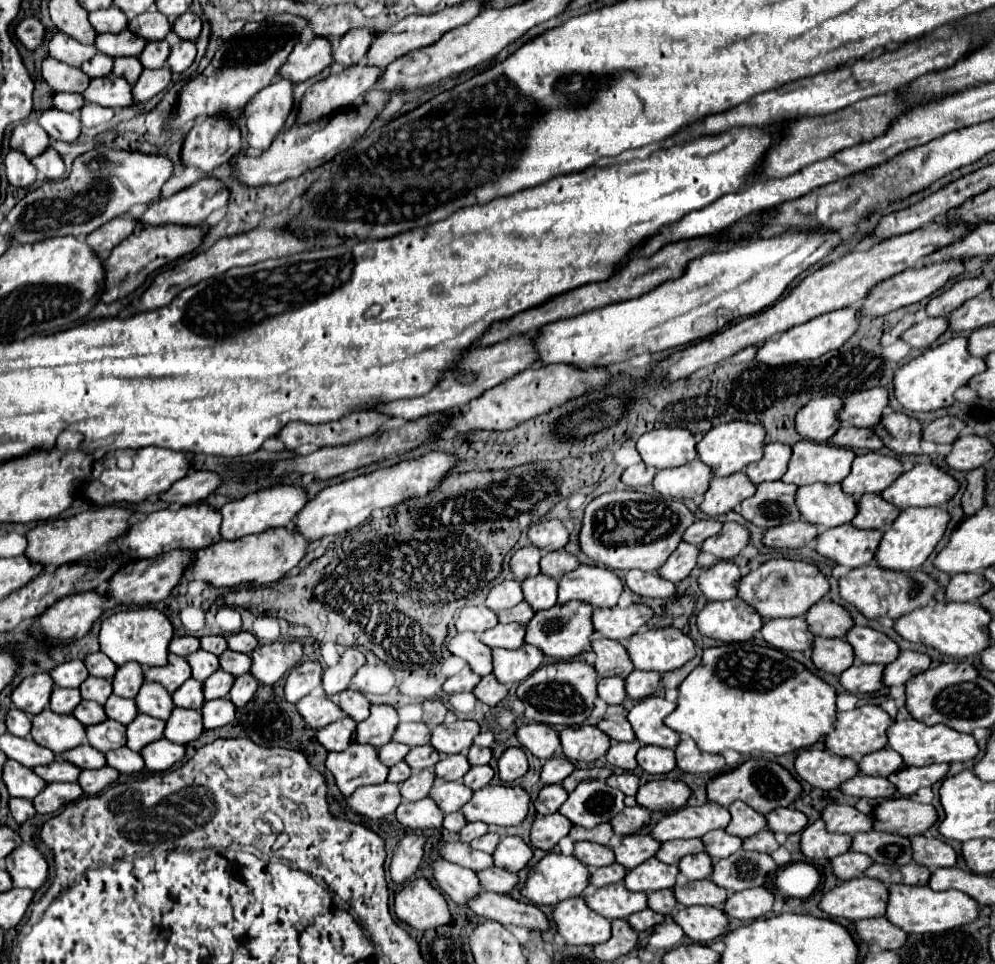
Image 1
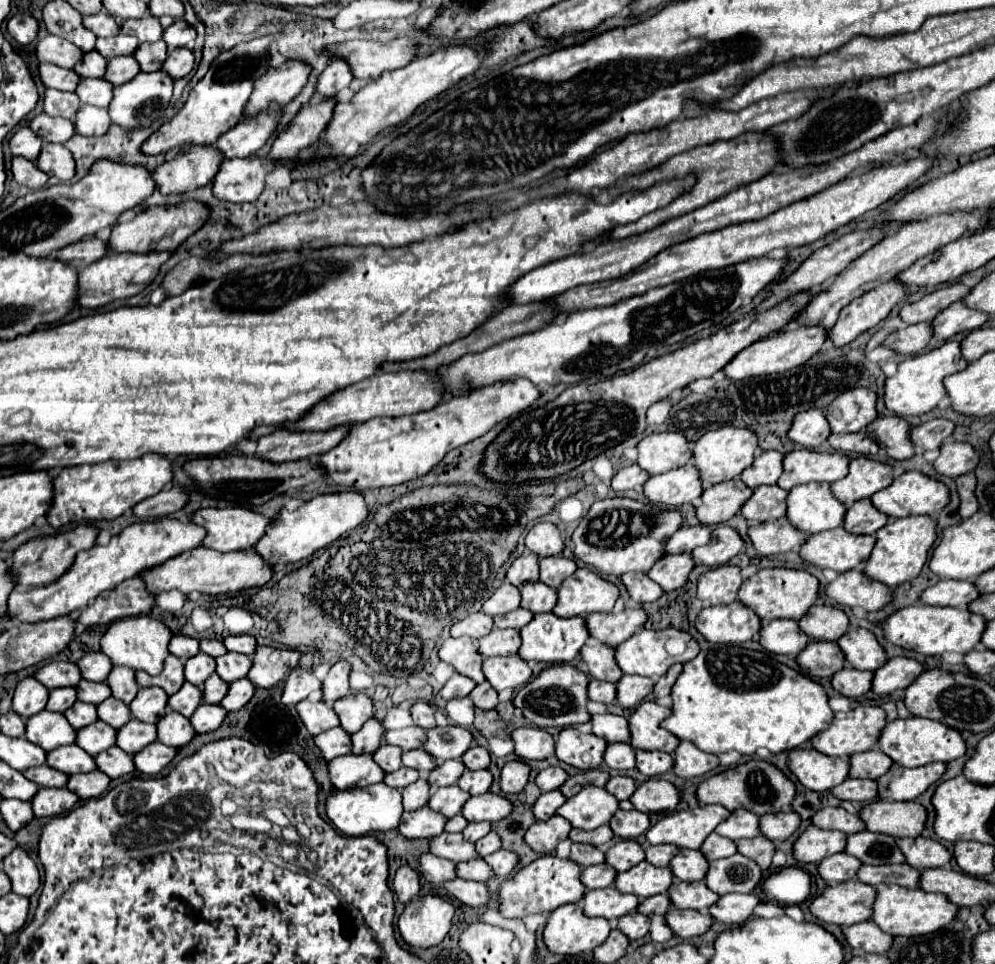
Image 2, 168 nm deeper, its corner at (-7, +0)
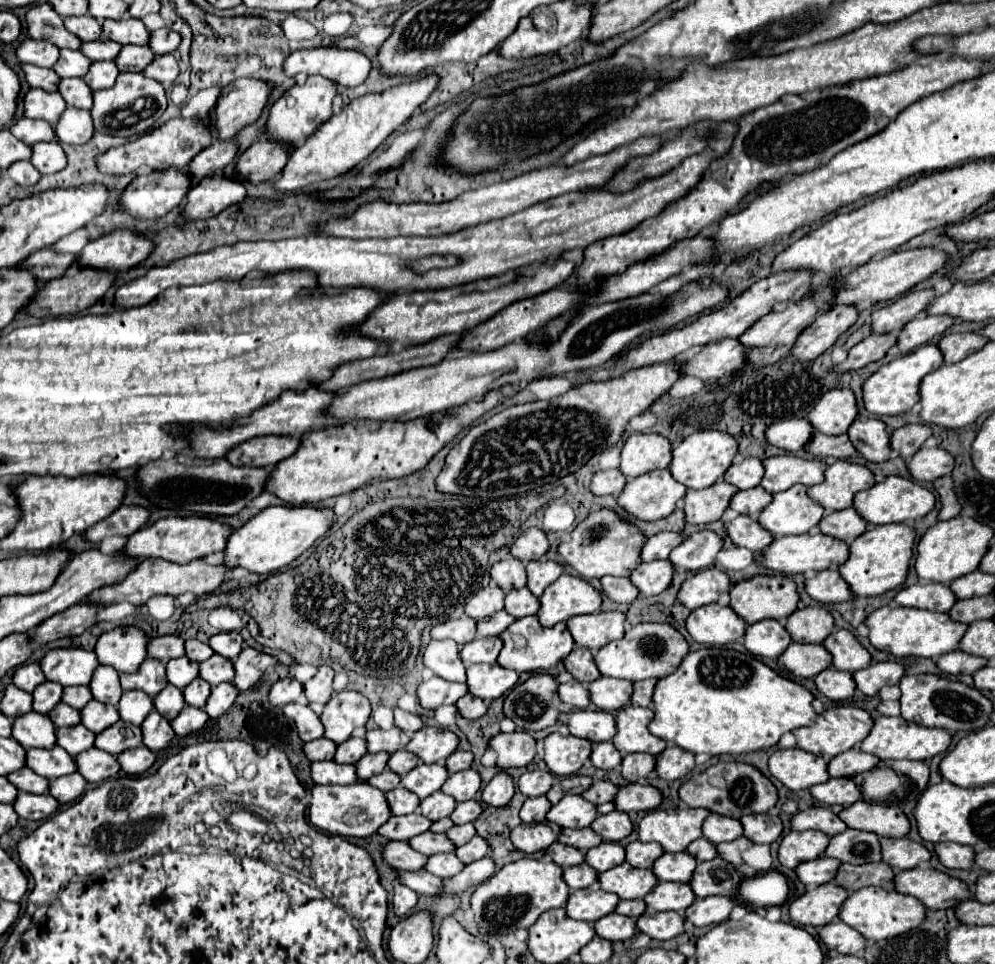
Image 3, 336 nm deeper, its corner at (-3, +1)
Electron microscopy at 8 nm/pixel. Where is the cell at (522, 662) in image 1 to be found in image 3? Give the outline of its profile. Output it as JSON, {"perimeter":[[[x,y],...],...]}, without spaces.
{"perimeter":[[[472,664],[466,670],[466,686],[472,696],[492,702],[514,688],[518,674],[502,668],[500,664]]]}

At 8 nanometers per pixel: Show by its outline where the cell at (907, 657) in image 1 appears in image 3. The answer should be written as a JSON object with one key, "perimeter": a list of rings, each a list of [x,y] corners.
{"perimeter":[[[876,662],[876,664],[870,664],[868,668],[856,670],[852,676],[854,676],[856,688],[862,694],[874,696],[882,686],[898,684],[898,680],[904,676],[904,668],[896,662]]]}

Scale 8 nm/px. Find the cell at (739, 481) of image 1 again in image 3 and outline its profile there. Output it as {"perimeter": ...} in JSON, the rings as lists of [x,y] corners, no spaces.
{"perimeter":[[[718,480],[718,484],[712,484],[704,490],[688,490],[684,496],[686,502],[686,522],[688,524],[710,524],[714,520],[722,518],[722,512],[728,508],[730,498],[738,490],[734,486],[724,484],[724,480]]]}

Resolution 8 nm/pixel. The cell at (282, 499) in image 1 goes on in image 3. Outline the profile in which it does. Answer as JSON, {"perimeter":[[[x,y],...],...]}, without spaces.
{"perimeter":[[[170,516],[170,518],[158,520],[158,522],[150,524],[148,528],[142,528],[142,530],[134,532],[132,536],[128,536],[128,540],[120,552],[128,558],[138,558],[138,560],[162,558],[168,562],[186,564],[186,562],[198,560],[206,554],[222,552],[230,530],[232,530],[230,526],[220,524],[214,518],[206,518],[206,516]]]}

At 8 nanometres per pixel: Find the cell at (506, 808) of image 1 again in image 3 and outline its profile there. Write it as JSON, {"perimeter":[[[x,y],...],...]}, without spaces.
{"perimeter":[[[470,800],[470,802],[460,802],[456,806],[456,810],[450,814],[450,820],[454,824],[466,824],[466,822],[474,822],[478,818],[478,812],[480,812],[480,804],[476,800]]]}

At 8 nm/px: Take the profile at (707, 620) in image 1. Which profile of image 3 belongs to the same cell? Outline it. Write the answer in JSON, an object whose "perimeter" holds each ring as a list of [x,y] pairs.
{"perimeter":[[[710,604],[690,612],[686,620],[686,630],[698,644],[722,646],[742,638],[746,624],[730,606]]]}

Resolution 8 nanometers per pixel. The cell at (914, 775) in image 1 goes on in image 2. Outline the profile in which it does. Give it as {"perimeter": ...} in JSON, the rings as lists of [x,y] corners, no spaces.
{"perimeter":[[[930,763],[926,767],[906,769],[892,765],[892,769],[878,779],[880,795],[892,801],[914,801],[920,797],[932,783],[936,783],[946,771],[944,763]]]}

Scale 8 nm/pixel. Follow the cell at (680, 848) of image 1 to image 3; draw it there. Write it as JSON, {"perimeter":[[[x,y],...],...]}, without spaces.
{"perimeter":[[[630,842],[626,846],[626,862],[634,868],[652,868],[654,860],[662,856],[662,848],[658,844],[642,844],[642,842]]]}

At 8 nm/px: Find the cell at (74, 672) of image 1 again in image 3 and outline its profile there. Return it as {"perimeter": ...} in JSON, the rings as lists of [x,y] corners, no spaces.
{"perimeter":[[[32,662],[32,664],[22,664],[14,676],[12,676],[12,684],[24,692],[34,692],[34,688],[38,684],[42,684],[46,678],[42,676],[42,670],[40,670],[40,664]]]}

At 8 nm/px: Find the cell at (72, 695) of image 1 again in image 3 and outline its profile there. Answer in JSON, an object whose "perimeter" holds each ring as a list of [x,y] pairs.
{"perimeter":[[[42,682],[34,692],[34,702],[32,702],[32,710],[34,712],[40,712],[40,714],[48,714],[58,702],[60,702],[60,696],[62,696],[62,686],[60,684],[54,684],[54,682]]]}

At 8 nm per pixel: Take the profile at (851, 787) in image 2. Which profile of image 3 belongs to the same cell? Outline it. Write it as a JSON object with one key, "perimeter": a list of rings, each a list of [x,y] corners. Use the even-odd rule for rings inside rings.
{"perimeter":[[[830,778],[824,784],[816,784],[810,788],[810,794],[814,800],[822,804],[840,804],[840,806],[850,806],[856,800],[860,800],[860,790],[850,778]],[[858,796],[858,798],[852,798]]]}

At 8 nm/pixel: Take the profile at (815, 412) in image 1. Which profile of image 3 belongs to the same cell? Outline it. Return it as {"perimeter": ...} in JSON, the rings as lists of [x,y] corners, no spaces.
{"perimeter":[[[790,418],[790,420],[774,422],[766,430],[766,440],[770,446],[776,446],[780,450],[798,452],[808,444],[812,432],[814,428],[806,424],[806,418]]]}

